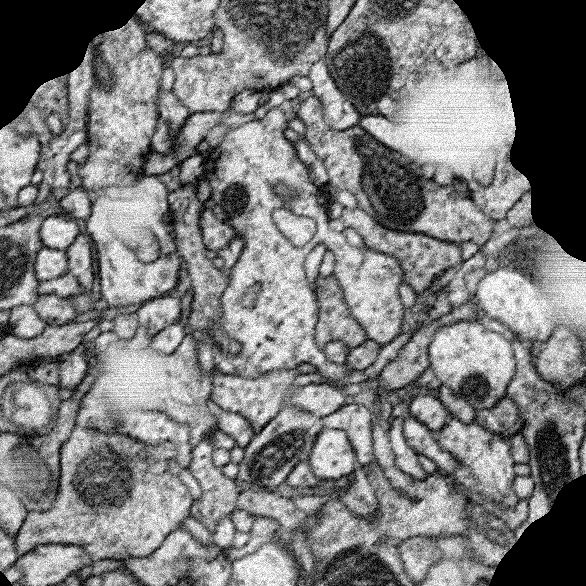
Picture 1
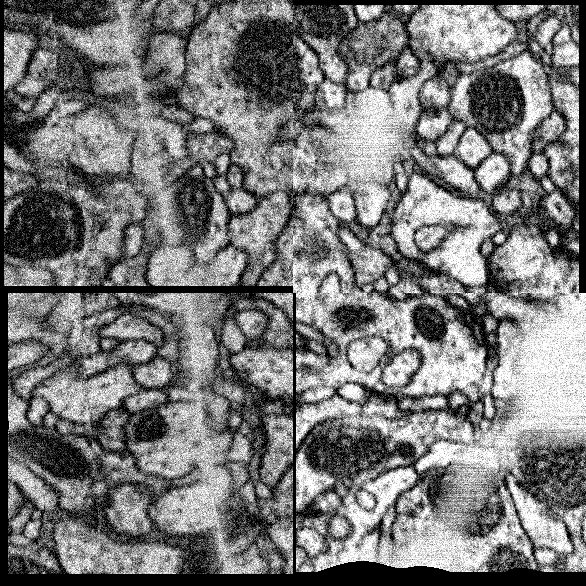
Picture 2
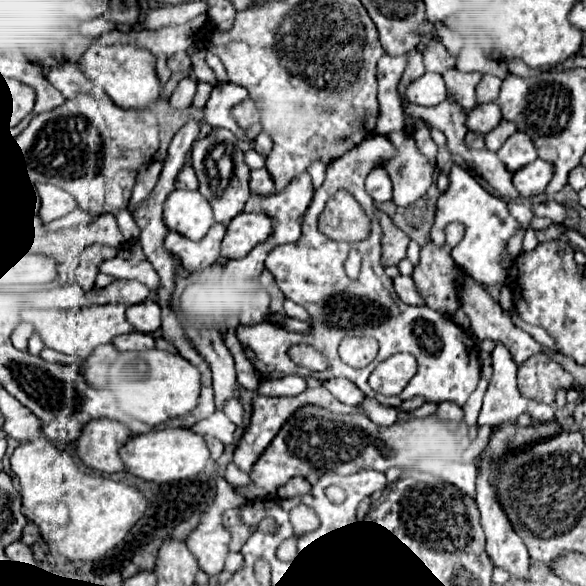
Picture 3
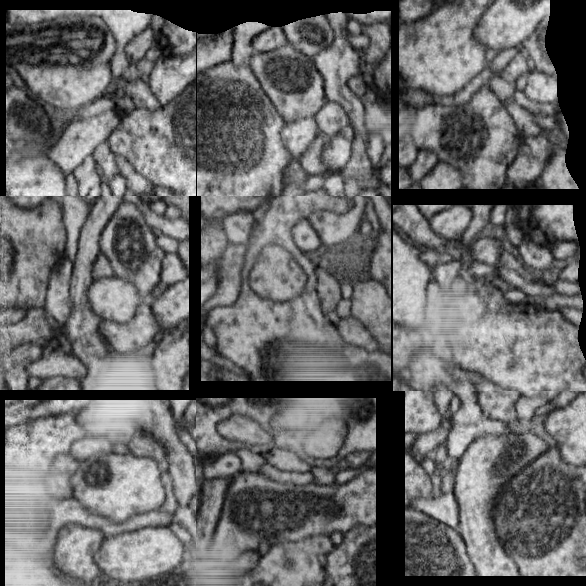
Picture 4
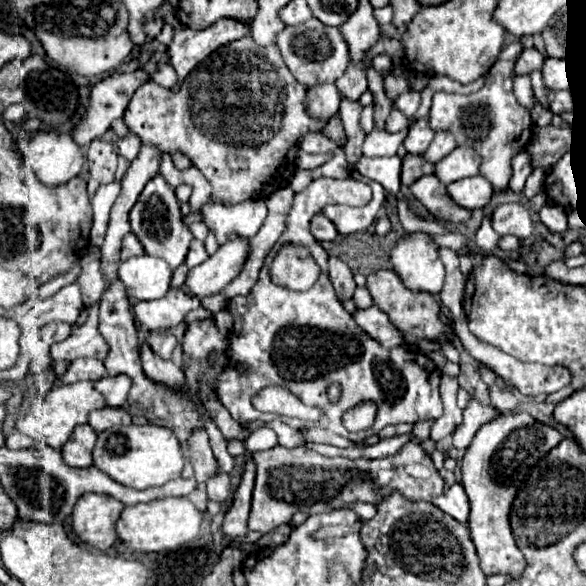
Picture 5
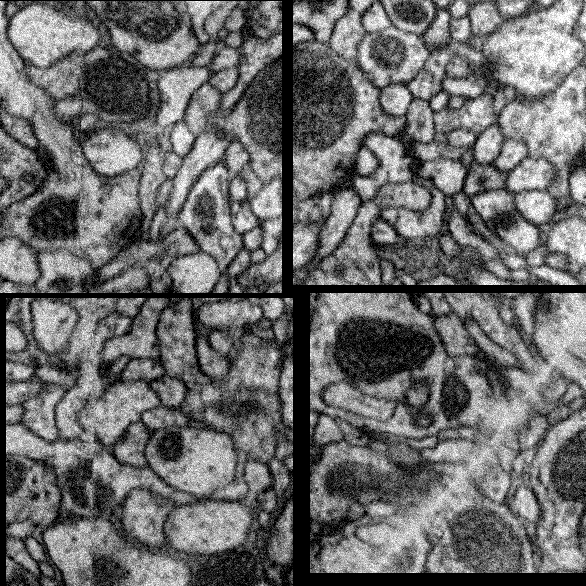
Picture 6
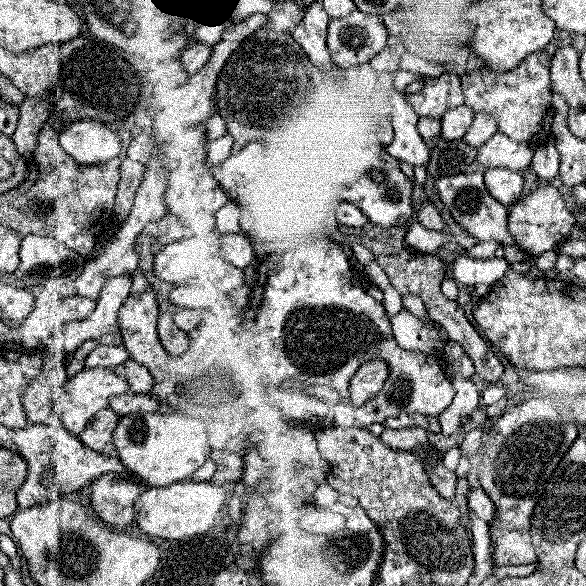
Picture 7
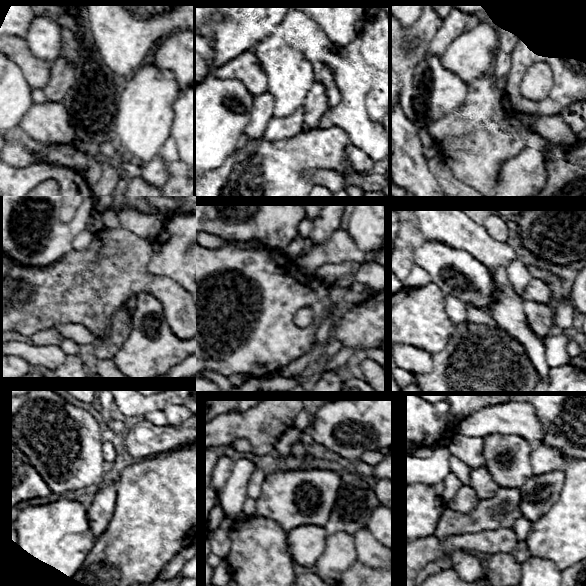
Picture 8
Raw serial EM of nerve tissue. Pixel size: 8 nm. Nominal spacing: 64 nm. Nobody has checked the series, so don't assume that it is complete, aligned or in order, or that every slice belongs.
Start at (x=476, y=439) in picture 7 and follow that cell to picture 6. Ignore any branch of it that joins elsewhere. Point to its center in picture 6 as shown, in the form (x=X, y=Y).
(x=538, y=427)

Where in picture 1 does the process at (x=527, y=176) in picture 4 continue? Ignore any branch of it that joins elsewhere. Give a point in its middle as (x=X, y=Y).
(x=3, y=216)

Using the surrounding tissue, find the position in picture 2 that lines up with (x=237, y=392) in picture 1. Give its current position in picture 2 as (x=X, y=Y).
(x=269, y=216)

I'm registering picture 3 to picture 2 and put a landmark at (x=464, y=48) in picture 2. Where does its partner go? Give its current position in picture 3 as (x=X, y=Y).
(x=524, y=51)

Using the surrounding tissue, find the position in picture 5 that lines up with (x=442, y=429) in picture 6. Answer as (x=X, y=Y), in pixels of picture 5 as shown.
(x=380, y=426)

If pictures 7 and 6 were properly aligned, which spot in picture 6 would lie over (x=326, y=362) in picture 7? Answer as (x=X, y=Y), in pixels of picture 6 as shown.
(x=376, y=375)

